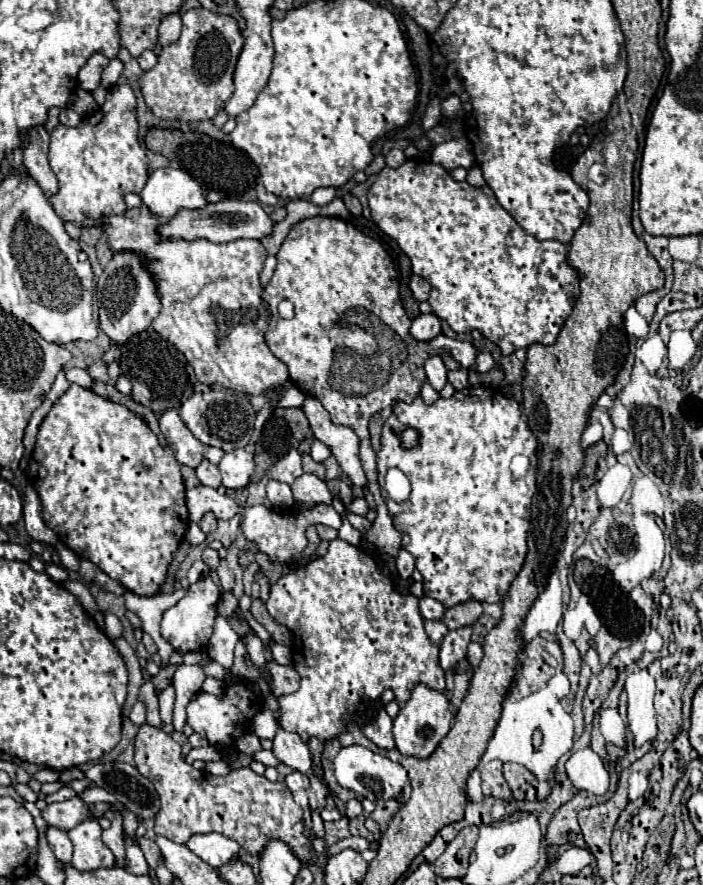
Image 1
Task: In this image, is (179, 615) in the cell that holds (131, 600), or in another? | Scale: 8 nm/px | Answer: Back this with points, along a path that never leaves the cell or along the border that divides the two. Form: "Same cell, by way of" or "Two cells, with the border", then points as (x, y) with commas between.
Two cells, with the border (174, 652), (173, 646), (163, 639), (160, 632), (160, 624), (163, 613), (167, 609), (174, 607), (185, 596), (185, 589)

